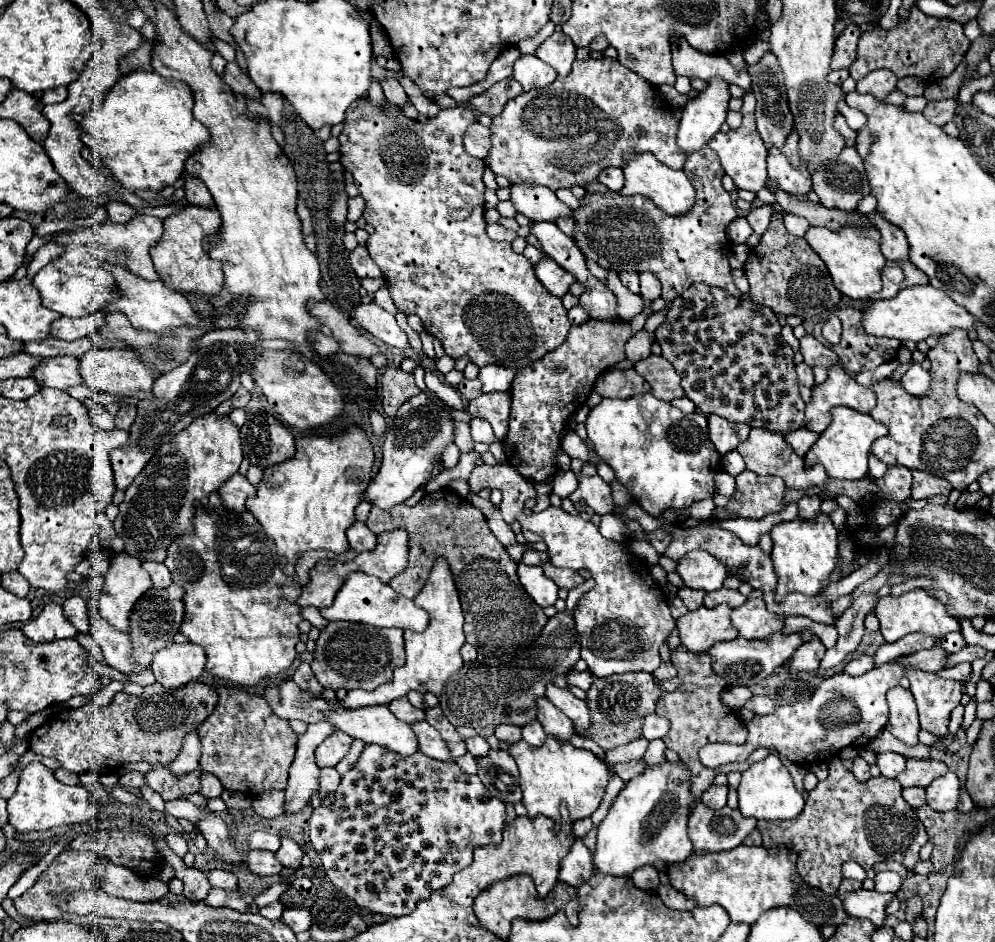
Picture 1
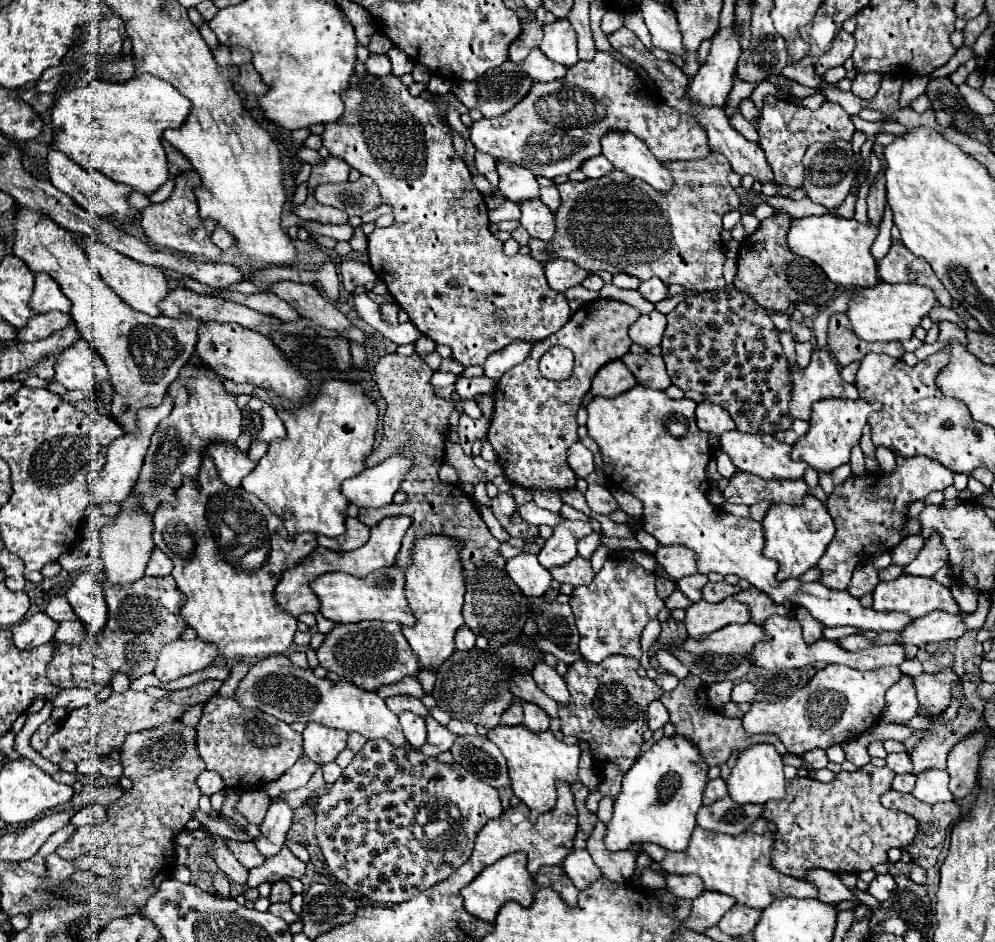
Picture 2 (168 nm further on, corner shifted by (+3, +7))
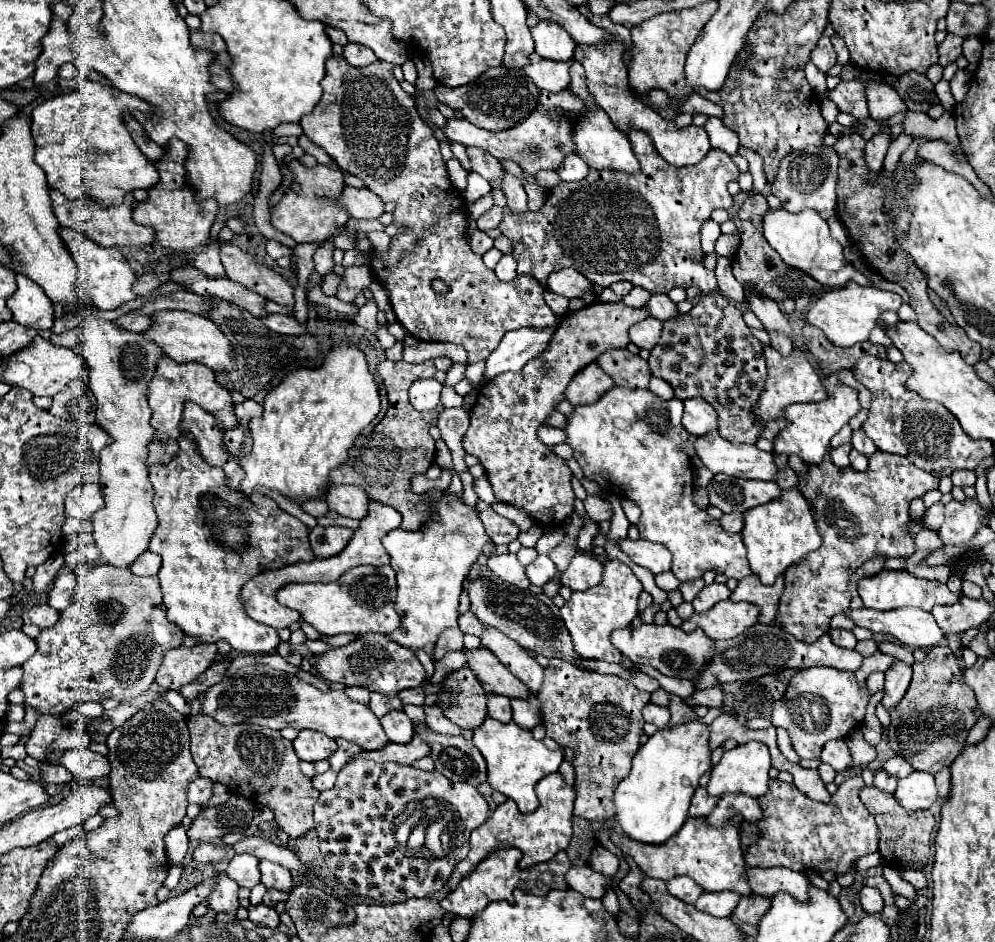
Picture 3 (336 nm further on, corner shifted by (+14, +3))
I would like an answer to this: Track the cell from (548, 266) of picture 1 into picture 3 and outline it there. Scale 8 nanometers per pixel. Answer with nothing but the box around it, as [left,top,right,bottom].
[548,269,594,299]

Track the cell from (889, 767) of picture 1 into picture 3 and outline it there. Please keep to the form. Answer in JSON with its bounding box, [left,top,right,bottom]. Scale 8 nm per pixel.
[884,757,914,779]

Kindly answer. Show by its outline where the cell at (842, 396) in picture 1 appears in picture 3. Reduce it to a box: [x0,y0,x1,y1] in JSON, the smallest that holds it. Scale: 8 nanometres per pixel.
[754,345,826,421]

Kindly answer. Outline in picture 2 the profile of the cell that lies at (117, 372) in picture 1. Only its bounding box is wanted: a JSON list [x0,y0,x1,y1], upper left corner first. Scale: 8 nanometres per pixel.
[55,339,109,391]

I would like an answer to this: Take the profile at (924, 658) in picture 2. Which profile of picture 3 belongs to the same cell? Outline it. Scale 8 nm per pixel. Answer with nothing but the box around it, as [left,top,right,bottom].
[886,645,978,773]

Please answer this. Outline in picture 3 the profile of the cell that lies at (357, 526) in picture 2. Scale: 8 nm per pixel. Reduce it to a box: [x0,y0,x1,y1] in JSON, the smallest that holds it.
[309,525,352,559]

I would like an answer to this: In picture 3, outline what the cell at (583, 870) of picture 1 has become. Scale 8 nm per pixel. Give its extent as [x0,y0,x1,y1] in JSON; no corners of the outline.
[566,867,612,899]

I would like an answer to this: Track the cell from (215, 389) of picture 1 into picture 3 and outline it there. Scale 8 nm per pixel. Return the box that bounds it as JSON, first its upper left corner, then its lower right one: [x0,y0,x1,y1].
[64,483,104,521]

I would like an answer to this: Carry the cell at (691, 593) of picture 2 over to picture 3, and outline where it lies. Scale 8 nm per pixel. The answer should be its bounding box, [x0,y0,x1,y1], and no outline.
[680,579,706,601]

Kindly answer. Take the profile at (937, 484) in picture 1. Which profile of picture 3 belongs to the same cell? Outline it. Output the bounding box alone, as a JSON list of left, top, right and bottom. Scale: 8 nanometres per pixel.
[774,451,938,643]

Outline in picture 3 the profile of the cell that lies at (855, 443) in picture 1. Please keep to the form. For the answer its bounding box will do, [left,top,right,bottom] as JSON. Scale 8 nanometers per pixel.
[774,373,860,465]

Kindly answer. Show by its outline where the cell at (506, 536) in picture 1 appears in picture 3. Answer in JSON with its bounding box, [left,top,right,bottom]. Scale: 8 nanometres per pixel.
[436,407,470,473]

